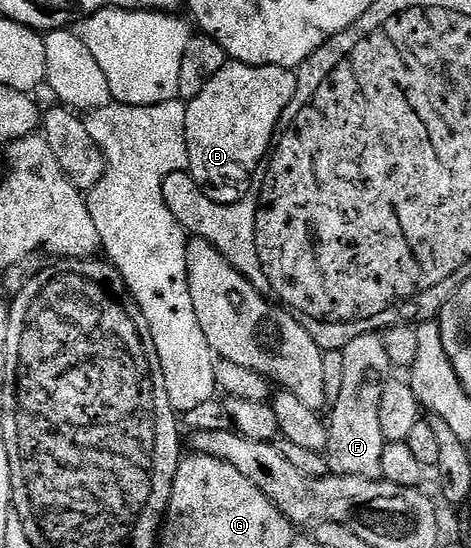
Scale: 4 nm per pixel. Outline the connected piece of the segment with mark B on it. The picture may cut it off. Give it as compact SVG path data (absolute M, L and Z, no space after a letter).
M235 60L223 66L198 92L198 96L187 103L186 148L188 149L188 173L201 187L208 188L213 182L220 186L223 182L247 183L255 174L276 137L276 126L280 123L282 112L290 104L296 91L296 74L282 66L247 66Z

